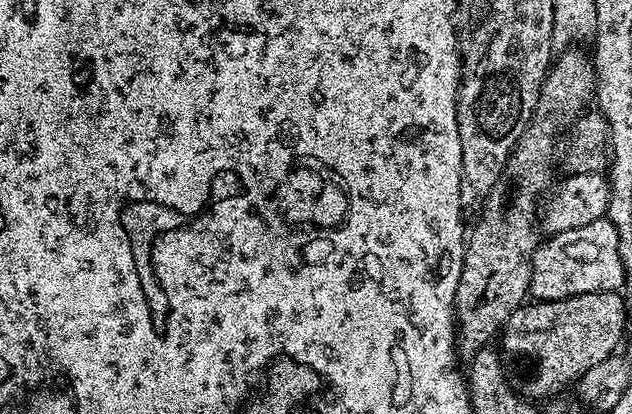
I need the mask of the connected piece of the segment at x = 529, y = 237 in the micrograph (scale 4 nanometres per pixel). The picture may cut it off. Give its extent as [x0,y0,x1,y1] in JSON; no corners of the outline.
[454,46,596,362]

